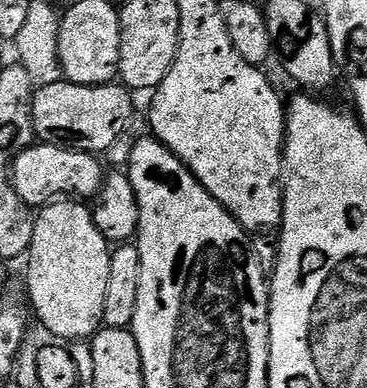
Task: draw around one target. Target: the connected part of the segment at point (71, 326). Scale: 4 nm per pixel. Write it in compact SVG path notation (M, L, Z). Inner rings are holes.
M53 201L36 215L34 241L26 256L28 263L28 299L40 323L60 341L88 341L104 322L106 284L110 281L112 251L107 239L98 233L93 212L80 201Z

